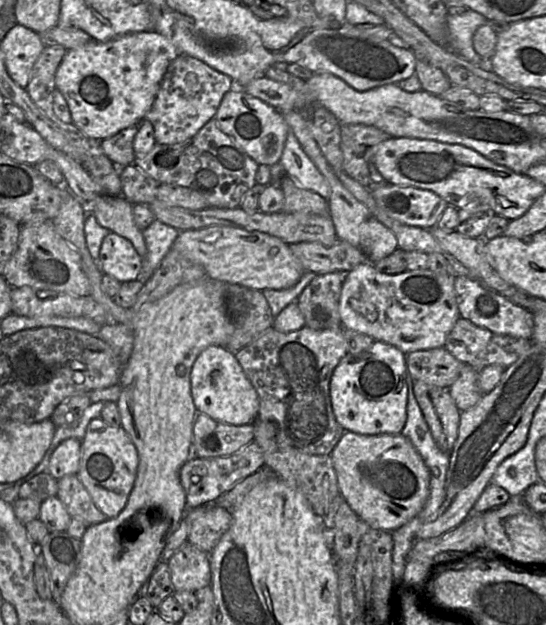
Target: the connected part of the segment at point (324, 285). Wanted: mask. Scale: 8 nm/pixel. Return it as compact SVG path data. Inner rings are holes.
M346 273L317 275L303 290L296 302L304 316L305 326L314 330L341 327L338 307Z

